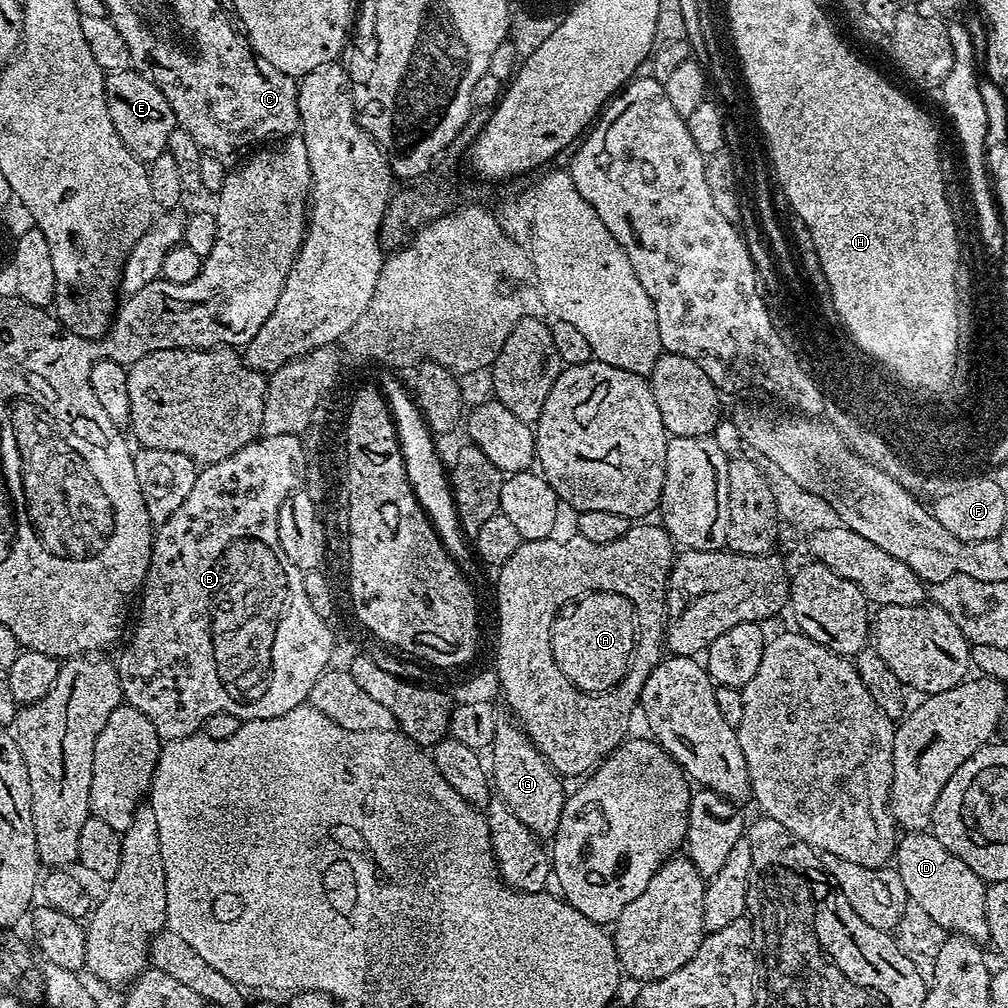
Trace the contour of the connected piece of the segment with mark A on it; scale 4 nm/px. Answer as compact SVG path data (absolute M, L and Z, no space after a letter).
M616 592L588 593L575 608L570 621L561 629L561 626L553 629L551 648L555 660L581 692L608 692L620 683L630 667L636 641L635 609L625 596Z

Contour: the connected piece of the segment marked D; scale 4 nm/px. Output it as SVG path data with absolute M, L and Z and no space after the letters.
M904 834L899 837L894 853L894 867L902 878L902 886L906 886L908 899L926 912L940 928L957 936L967 936L969 940L984 942L988 940L988 923L984 909L985 881L959 860L931 834Z

